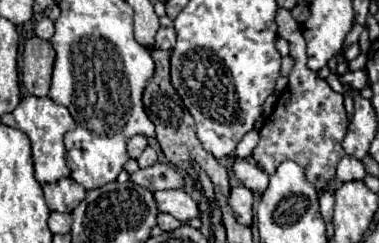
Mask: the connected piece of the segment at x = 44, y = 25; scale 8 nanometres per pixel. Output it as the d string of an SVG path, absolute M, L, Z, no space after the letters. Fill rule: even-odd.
M42 16L42 18L36 22L34 32L36 32L36 36L38 36L38 38L48 40L48 38L54 34L54 22L52 22L48 16Z

